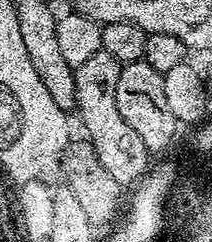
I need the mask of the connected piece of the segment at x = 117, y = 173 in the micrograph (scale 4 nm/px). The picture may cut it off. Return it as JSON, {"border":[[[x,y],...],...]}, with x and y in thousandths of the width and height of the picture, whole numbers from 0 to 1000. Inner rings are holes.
{"border":[[[462,211],[401,252],[401,269],[354,281],[354,434],[363,479],[392,504],[406,570],[458,624],[500,711],[566,764],[618,764],[656,744],[703,686],[703,628],[684,583],[646,566],[613,517],[590,517],[590,483],[552,455],[552,318],[571,264],[514,219]]]}

